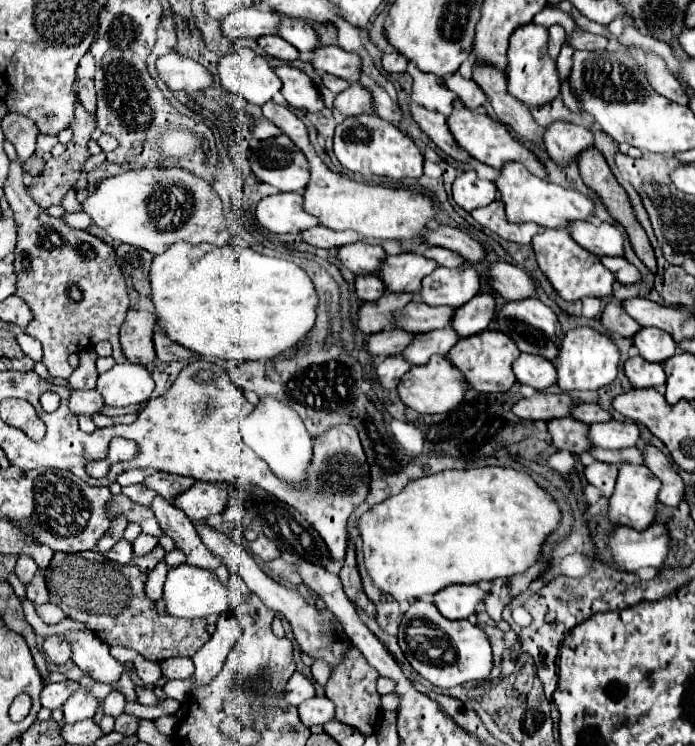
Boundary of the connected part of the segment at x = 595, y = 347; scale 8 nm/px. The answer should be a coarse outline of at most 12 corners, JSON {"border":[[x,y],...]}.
{"border":[[592,328],[566,332],[556,358],[564,392],[616,378],[620,352]]}

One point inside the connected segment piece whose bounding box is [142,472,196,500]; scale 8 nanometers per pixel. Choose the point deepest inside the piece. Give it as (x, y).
(167, 485)

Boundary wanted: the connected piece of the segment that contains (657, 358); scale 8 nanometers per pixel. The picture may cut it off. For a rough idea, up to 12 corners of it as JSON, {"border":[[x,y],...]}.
{"border":[[658,328],[632,336],[638,354],[664,362],[676,352],[672,336]]}

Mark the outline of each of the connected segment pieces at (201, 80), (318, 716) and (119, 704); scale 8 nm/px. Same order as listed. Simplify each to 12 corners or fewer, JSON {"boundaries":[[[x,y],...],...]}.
{"boundaries":[[[176,52],[160,56],[156,70],[170,90],[212,86],[204,66]],[[314,696],[298,706],[304,726],[334,720],[332,700]],[[112,690],[102,706],[110,716],[124,712],[124,696]]]}

